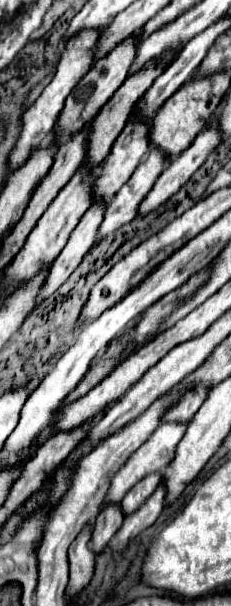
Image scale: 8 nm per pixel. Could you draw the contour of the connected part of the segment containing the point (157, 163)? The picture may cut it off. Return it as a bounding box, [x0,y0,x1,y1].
[95,149,167,243]

